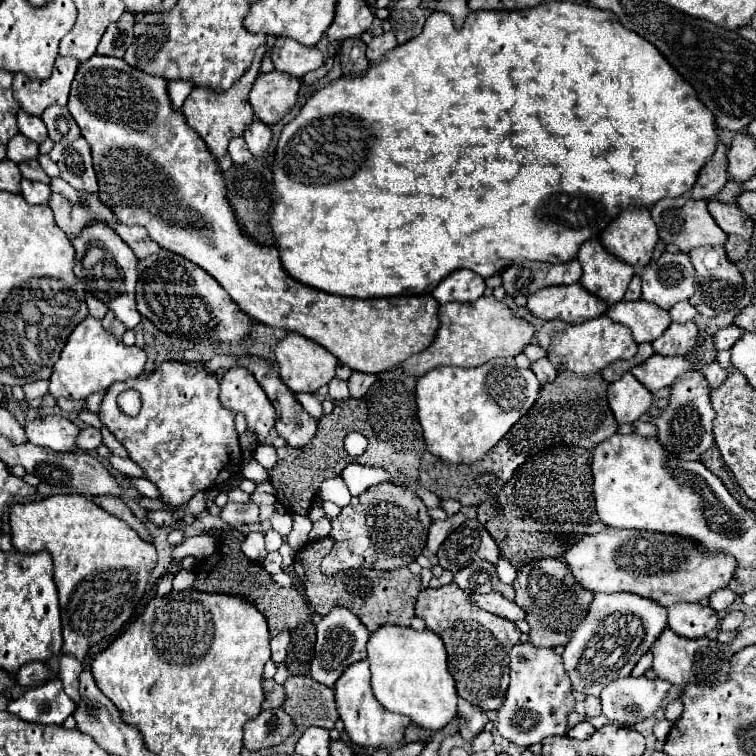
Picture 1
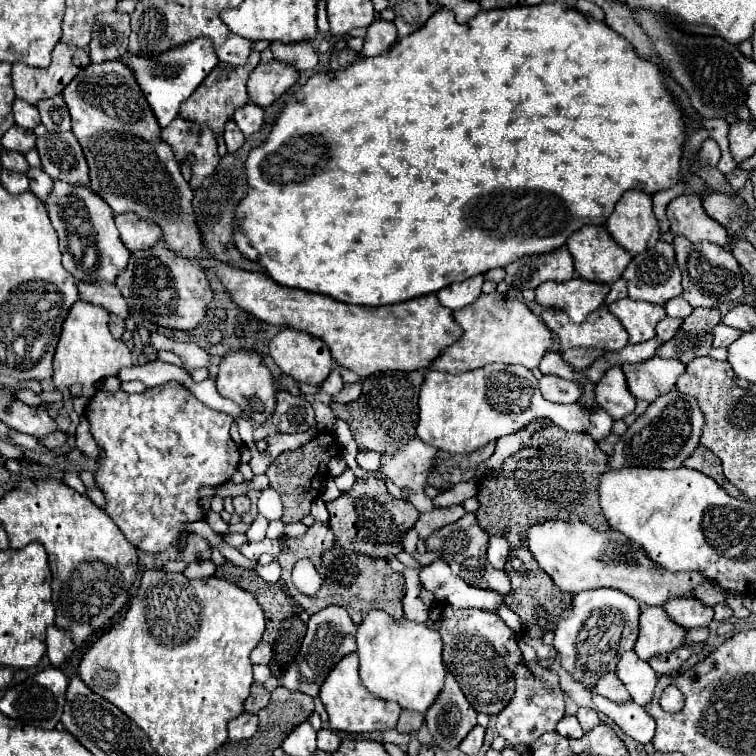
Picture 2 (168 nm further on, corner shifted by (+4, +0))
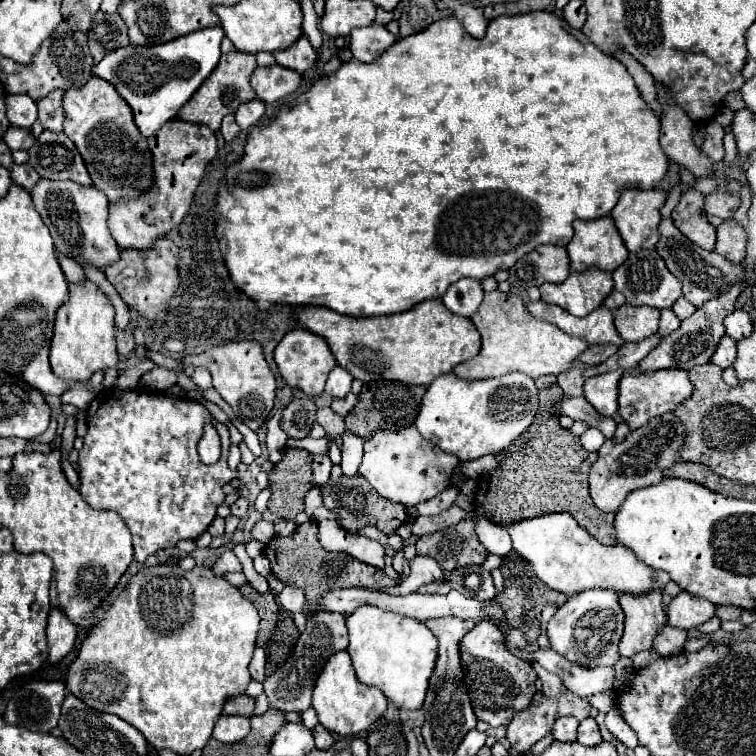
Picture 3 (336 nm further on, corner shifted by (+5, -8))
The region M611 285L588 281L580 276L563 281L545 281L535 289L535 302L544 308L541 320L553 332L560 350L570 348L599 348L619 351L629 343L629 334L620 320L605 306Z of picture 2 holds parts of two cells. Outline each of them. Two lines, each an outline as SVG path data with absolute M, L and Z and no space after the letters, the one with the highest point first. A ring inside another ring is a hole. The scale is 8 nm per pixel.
M577 275L563 282L545 281L535 289L535 302L542 305L543 308L555 307L555 309L562 310L569 315L572 322L579 324L587 318L589 313L605 304L605 297L610 292L610 287L611 285L607 283L588 281Z
M605 305L589 313L587 318L579 324L572 322L568 314L560 309L555 309L555 307L544 308L541 316L542 322L550 328L560 344L561 351L570 348L599 348L607 352L619 351L629 343L628 331Z

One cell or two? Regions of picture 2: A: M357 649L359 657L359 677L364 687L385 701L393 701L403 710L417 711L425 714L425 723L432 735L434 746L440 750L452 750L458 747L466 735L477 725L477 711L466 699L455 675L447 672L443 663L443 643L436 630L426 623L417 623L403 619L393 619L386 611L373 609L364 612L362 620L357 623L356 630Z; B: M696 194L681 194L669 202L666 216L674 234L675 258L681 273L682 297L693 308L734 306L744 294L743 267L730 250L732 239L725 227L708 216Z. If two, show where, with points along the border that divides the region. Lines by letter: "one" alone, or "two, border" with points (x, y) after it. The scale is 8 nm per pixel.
A: two, border (446, 671), (443, 684), (428, 705), (425, 713)
B: two, border (675, 236), (680, 234), (694, 242), (708, 240), (712, 243), (729, 247)

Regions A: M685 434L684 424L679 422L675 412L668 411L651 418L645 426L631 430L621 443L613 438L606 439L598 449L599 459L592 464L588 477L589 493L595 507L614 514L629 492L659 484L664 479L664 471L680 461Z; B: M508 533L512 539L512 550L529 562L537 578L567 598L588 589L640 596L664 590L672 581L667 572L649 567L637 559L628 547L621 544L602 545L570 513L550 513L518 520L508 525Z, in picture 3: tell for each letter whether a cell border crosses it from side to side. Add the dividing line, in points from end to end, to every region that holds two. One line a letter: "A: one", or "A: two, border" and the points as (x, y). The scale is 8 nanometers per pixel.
A: one
B: one

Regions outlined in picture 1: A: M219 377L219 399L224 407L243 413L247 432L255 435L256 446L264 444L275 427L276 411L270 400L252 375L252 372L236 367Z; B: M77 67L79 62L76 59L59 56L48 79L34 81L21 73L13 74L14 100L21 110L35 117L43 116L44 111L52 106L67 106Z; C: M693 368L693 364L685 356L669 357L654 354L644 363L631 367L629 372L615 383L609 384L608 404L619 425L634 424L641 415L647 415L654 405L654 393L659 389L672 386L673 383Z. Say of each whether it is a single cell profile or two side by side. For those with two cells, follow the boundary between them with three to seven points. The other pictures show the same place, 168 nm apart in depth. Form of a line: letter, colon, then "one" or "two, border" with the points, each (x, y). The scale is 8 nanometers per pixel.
A: one
B: one
C: two, border (628, 372), (639, 380), (652, 394)

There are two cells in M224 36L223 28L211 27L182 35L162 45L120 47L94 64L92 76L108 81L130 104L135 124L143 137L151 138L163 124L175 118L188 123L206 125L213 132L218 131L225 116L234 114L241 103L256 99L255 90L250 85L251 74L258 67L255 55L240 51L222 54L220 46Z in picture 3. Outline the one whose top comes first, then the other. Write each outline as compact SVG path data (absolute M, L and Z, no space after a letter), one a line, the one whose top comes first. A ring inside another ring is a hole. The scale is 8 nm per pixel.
M211 27L182 35L162 45L120 47L94 64L92 76L105 79L115 87L130 104L141 135L151 138L163 124L177 118L181 107L215 70L222 54L220 46L224 36L223 28Z
M232 51L232 53L221 54L219 64L207 76L198 91L191 99L181 107L177 118L188 123L206 125L214 131L218 131L222 125L222 119L228 114L234 114L241 103L256 99L255 90L250 85L250 78L257 66L255 55Z

